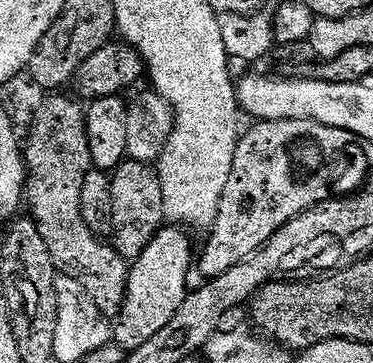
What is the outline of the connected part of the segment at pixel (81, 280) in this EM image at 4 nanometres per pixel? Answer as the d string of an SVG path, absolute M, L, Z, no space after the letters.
M66 92L51 93L36 112L28 135L30 143L27 141L24 146L27 172L24 198L28 203L29 217L38 225L40 236L44 236L44 244L48 244L48 252L54 261L55 271L63 278L76 280L76 284L80 284L80 288L84 288L84 292L92 296L96 308L104 316L110 314L117 316L122 313L130 266L125 258L118 257L113 245L106 243L105 246L102 243L105 241L95 236L88 228L88 224L84 224L84 216L80 212L80 188L84 188L84 176L88 176L94 161L88 148L86 106L77 97L74 98L69 98Z

